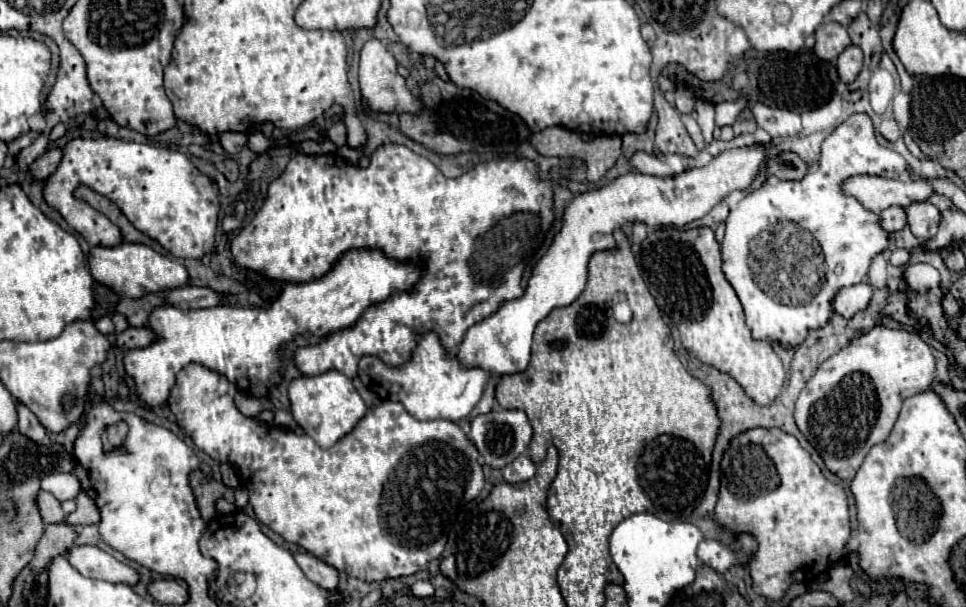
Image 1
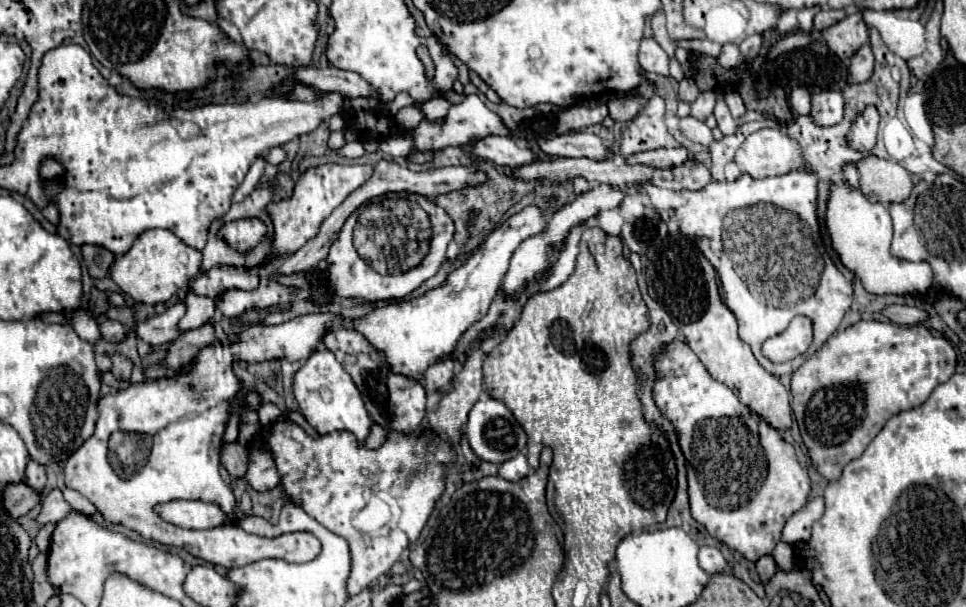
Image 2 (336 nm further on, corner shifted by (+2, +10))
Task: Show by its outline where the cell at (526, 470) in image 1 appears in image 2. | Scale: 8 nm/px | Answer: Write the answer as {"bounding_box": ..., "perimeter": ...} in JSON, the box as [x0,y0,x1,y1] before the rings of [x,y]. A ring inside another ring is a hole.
{"bounding_box":[499,454,531,482],"perimeter":[[[517,454],[515,458],[499,464],[499,476],[509,480],[509,482],[517,482],[517,480],[525,478],[529,472],[531,472],[531,468],[527,464],[525,454]]]}

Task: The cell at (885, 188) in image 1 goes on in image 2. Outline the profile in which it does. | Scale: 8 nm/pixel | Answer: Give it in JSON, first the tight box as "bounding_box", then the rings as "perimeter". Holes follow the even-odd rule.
{"bounding_box":[735,128,803,178],"perimeter":[[[763,128],[747,136],[735,154],[735,164],[741,172],[751,174],[753,178],[767,178],[801,170],[803,154],[795,140],[779,130]]]}

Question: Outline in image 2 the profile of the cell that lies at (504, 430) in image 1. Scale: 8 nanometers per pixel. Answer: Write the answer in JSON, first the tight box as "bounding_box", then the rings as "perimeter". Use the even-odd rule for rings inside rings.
{"bounding_box":[465,398,527,464],"perimeter":[[[495,398],[479,400],[479,402],[473,404],[473,408],[469,412],[469,422],[465,426],[465,436],[469,440],[471,450],[481,460],[487,460],[487,462],[493,462],[493,464],[501,464],[501,462],[515,458],[519,452],[525,450],[525,444],[527,444],[527,434],[521,428],[521,424],[515,420],[511,410]]]}

